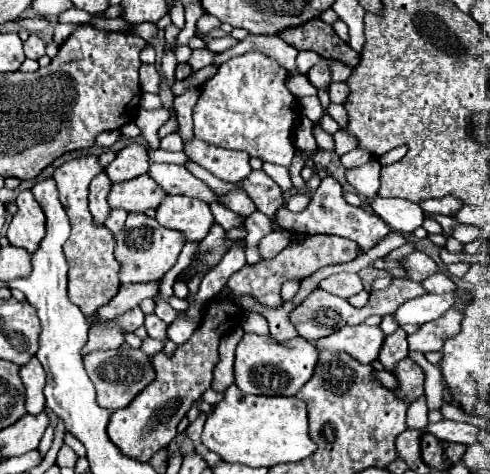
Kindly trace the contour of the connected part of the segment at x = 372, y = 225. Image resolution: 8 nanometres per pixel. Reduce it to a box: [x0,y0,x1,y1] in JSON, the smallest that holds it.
[276,176,390,250]

